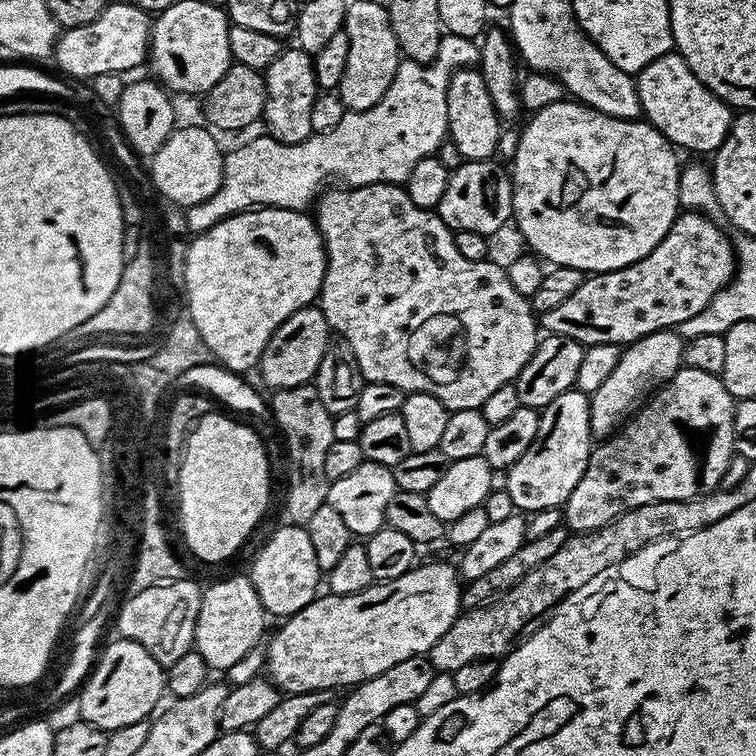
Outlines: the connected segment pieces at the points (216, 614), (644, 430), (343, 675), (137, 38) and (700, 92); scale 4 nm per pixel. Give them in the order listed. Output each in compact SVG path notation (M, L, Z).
M247 575L232 576L229 580L220 580L209 588L203 589L200 597L200 609L196 619L195 651L206 658L209 669L226 670L246 654L253 646L261 643L266 613L251 579Z
M681 367L672 375L665 383L664 387L656 389L652 393L650 399L617 431L615 434L607 437L603 442L597 443L593 447L592 455L588 457L588 465L582 474L582 478L578 478L578 486L574 486L574 490L570 494L570 498L562 506L564 512L563 523L567 525L573 533L593 532L596 528L606 526L616 517L621 516L623 512L629 508L637 508L638 506L646 506L650 502L662 502L663 500L694 500L702 496L715 492L720 488L723 475L727 473L727 467L733 458L732 443L734 442L734 410L737 401L730 394L730 390L726 390L724 381L714 374L706 374L706 370L694 370L693 368Z
M417 563L402 578L373 582L366 590L349 596L317 595L302 610L287 617L272 640L267 641L267 675L281 693L328 692L332 688L351 689L366 682L406 658L423 656L450 630L462 612L462 581L455 563Z
M130 2L105 3L102 14L98 14L94 22L61 31L55 44L54 61L72 76L93 78L102 74L128 74L131 68L149 59L153 23L153 17L145 9Z
M670 51L662 58L654 58L654 62L650 62L650 66L643 68L635 77L635 81L643 119L647 123L653 124L677 149L685 148L688 152L712 154L722 146L729 130L732 129L733 109L725 104L719 96L712 95L712 91L692 73L691 66L684 61L683 56L675 51Z

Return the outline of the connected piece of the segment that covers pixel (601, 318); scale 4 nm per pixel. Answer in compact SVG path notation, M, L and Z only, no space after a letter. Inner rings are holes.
M681 211L662 242L646 258L613 272L589 275L566 302L539 317L539 327L545 333L574 338L585 346L627 346L646 334L679 329L686 318L702 314L736 275L733 241L728 241L716 224L713 217L702 212Z

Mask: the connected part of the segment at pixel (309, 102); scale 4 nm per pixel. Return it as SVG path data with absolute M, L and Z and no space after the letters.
M285 47L270 66L263 69L266 82L266 106L262 117L263 123L268 123L267 135L273 136L280 144L302 142L314 131L312 111L316 108L316 75L314 74L313 53L302 49Z

